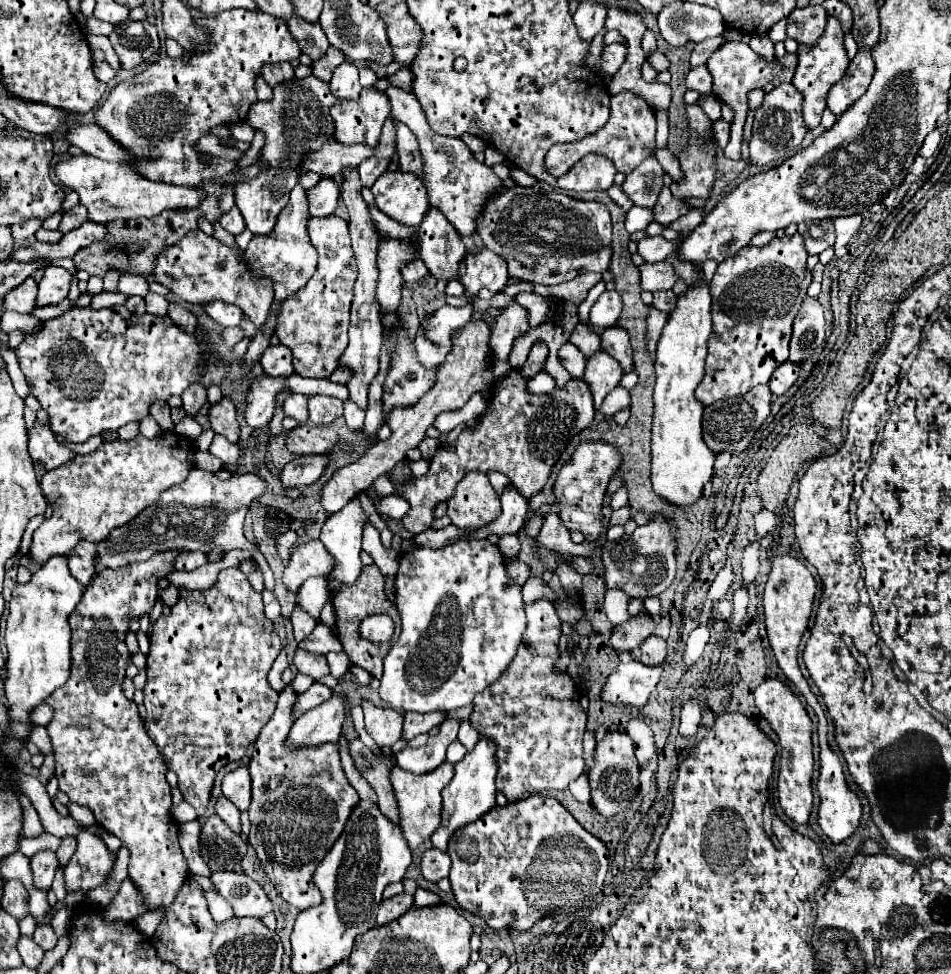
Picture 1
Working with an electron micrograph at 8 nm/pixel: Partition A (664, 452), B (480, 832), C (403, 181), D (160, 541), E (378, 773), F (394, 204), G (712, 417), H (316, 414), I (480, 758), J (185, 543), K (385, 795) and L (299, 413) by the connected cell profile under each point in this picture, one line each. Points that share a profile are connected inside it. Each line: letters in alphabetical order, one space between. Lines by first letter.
A
B
C F
D J
E K
G
H
I
L

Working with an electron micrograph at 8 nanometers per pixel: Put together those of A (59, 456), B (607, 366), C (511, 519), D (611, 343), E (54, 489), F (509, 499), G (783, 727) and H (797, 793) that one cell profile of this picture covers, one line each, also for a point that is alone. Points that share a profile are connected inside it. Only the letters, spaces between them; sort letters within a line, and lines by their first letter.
A
B
C F
D
E
G H

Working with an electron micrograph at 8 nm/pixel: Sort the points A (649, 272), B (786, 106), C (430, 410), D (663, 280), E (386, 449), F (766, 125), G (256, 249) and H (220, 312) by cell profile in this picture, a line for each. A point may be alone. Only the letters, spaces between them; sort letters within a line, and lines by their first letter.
A D
B F
C E
G
H

